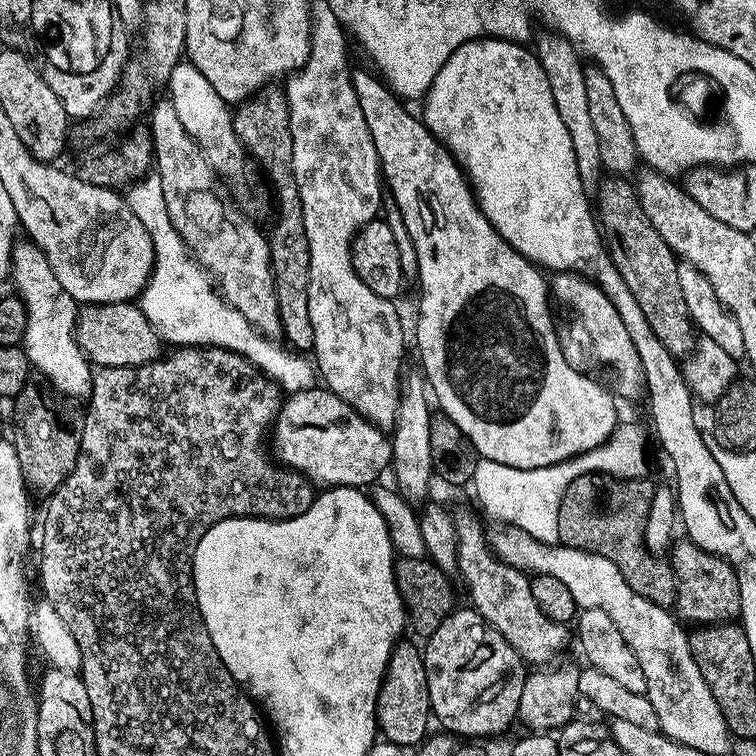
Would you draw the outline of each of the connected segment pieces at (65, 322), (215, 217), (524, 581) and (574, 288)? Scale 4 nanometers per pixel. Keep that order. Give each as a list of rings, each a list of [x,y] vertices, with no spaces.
[[[27,238],[13,243],[10,280],[11,283],[16,283],[15,291],[28,311],[22,341],[28,363],[33,369],[37,369],[40,364],[40,332],[52,332],[52,336],[44,336],[44,340],[52,340],[52,368],[48,368],[48,374],[52,374],[46,378],[47,383],[65,397],[87,397],[92,391],[94,368],[76,341],[77,302],[70,298],[70,294],[66,294],[66,290],[62,290],[62,282],[58,282],[54,270],[50,270],[46,254]]]
[[[168,98],[159,100],[151,105],[152,118],[147,124],[152,131],[154,172],[162,182],[162,198],[166,198],[166,210],[170,214],[170,222],[174,230],[178,230],[184,245],[196,257],[197,262],[207,268],[218,281],[218,291],[224,301],[234,306],[234,310],[238,310],[238,314],[242,314],[242,318],[246,318],[246,322],[254,325],[264,336],[279,337],[282,332],[280,311],[276,297],[276,283],[272,277],[272,259],[267,235],[263,231],[260,233],[260,228],[256,225],[259,223],[249,213],[216,189],[218,177],[213,172],[210,162],[203,156],[198,142],[186,132],[170,100]]]
[[[456,512],[454,516],[456,522],[456,557],[458,558],[459,579],[464,579],[464,584],[468,587],[468,596],[471,607],[476,609],[478,614],[510,646],[514,646],[516,653],[524,659],[528,666],[548,666],[552,660],[568,644],[570,640],[570,628],[567,624],[559,624],[546,614],[542,614],[538,602],[534,602],[534,590],[531,579],[519,568],[510,566],[501,560],[492,550],[489,537],[484,536],[484,528],[480,525],[480,520],[472,512]]]
[[[558,272],[551,277],[550,292],[565,304],[572,308],[574,315],[580,319],[580,324],[584,327],[584,332],[588,335],[588,340],[592,343],[592,348],[596,351],[596,356],[612,371],[612,376],[616,379],[614,392],[617,397],[636,396],[645,391],[644,371],[642,362],[638,358],[638,350],[634,350],[634,342],[630,342],[630,334],[626,334],[626,326],[614,310],[614,302],[602,294],[602,290],[593,280],[587,280],[584,276],[577,276],[574,272]]]

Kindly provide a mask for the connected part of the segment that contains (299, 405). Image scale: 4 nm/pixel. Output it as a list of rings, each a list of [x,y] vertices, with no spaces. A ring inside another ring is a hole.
[[[323,386],[293,391],[289,396],[281,403],[270,436],[271,447],[276,447],[275,459],[283,467],[301,472],[313,485],[328,488],[363,489],[368,486],[364,484],[375,485],[375,480],[389,471],[392,442],[385,429],[375,428],[354,406]]]

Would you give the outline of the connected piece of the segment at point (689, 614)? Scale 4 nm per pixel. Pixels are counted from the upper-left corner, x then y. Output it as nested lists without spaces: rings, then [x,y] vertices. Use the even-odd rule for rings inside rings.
[[[687,538],[681,540],[679,539],[670,550],[670,563],[676,576],[675,615],[683,623],[694,622],[693,624],[698,626],[735,621],[741,612],[741,590],[738,585],[737,572],[720,556],[702,551],[700,547]]]

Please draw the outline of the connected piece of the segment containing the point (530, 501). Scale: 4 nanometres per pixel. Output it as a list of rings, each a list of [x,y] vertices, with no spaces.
[[[620,422],[604,444],[554,466],[515,468],[493,460],[481,459],[474,470],[471,487],[476,488],[476,496],[480,499],[481,506],[494,519],[501,520],[501,525],[520,528],[530,534],[530,538],[543,544],[554,544],[560,538],[558,506],[562,502],[562,494],[566,494],[566,486],[570,486],[574,478],[582,478],[582,474],[595,472],[615,476],[621,482],[641,479],[645,475],[643,430]]]

